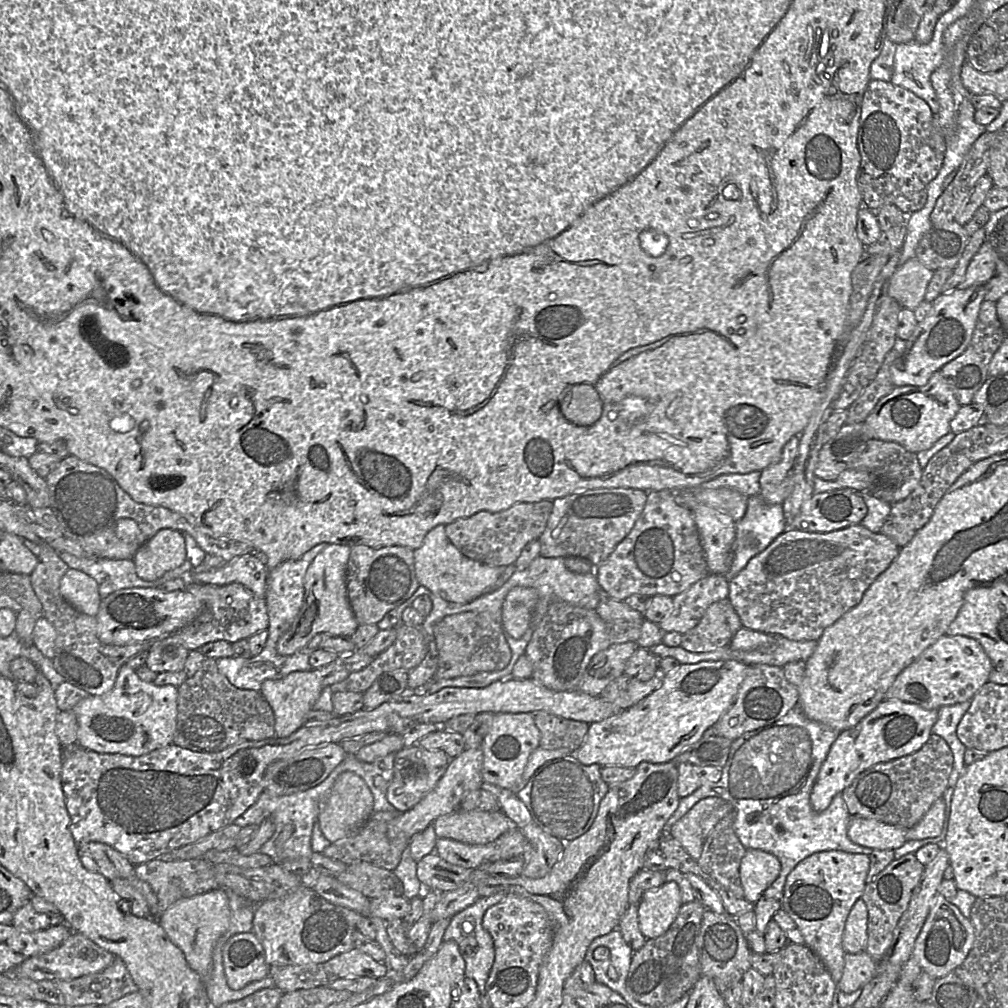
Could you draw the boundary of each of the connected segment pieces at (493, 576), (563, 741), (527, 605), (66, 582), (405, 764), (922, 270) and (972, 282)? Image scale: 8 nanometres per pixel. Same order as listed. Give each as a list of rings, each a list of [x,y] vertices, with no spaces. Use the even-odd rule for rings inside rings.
[[[445,525],[427,533],[422,546],[414,550],[414,565],[421,586],[449,603],[458,604],[469,603],[492,590],[504,572],[503,566],[486,565],[464,556],[448,539]]]
[[[545,711],[534,713],[534,722],[541,734],[539,747],[548,750],[564,748],[574,753],[584,743],[589,729],[585,722]]]
[[[516,586],[506,595],[501,624],[506,634],[520,639],[528,629],[539,596],[536,589]]]
[[[69,568],[61,579],[60,593],[79,612],[97,615],[102,598],[98,583],[86,573]]]
[[[418,745],[403,748],[394,757],[393,779],[388,787],[387,800],[399,813],[412,809],[438,783],[451,758],[444,751],[429,751]]]
[[[916,257],[898,266],[886,284],[886,293],[903,309],[914,310],[925,298],[934,271],[926,268]]]
[[[986,240],[971,260],[964,279],[956,288],[967,289],[972,286],[985,285],[995,275],[997,275],[995,254]]]

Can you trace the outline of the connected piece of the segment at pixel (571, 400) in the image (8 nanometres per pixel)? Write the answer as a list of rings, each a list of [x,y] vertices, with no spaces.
[[[587,383],[565,388],[558,402],[560,412],[566,420],[577,426],[590,426],[602,413],[602,400],[596,389]]]

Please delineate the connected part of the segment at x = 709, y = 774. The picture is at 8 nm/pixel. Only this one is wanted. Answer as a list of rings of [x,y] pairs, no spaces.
[[[691,763],[677,764],[678,787],[680,798],[692,794],[699,787],[721,779],[722,768],[714,766],[699,766]]]

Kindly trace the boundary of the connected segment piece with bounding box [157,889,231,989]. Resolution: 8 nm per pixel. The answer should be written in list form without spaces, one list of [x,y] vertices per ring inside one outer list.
[[[217,889],[180,899],[157,919],[169,939],[182,950],[190,968],[199,975],[204,989],[211,970],[214,946],[228,929],[230,917],[231,910],[226,891]]]

